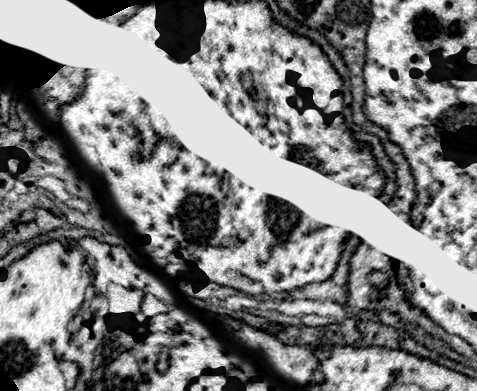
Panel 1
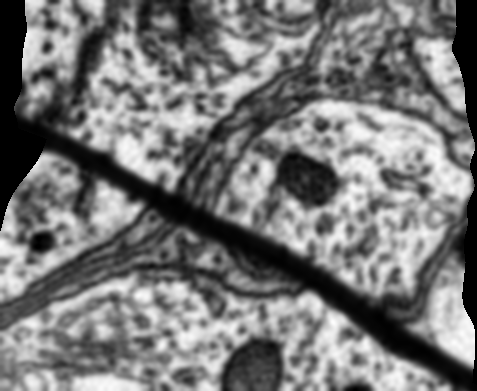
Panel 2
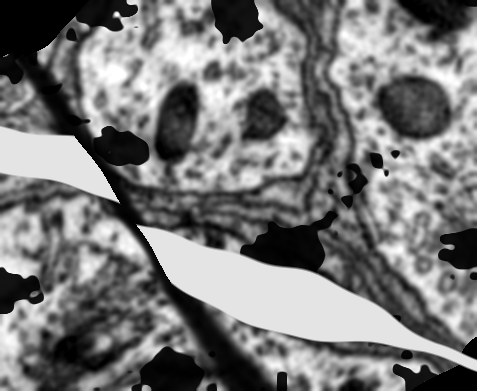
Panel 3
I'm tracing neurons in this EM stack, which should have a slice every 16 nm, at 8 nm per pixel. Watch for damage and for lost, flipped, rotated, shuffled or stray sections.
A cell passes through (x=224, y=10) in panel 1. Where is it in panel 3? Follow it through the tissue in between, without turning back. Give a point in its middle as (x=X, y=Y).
(x=186, y=73)

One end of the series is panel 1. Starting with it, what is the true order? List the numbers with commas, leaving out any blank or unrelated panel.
1, 2, 3

